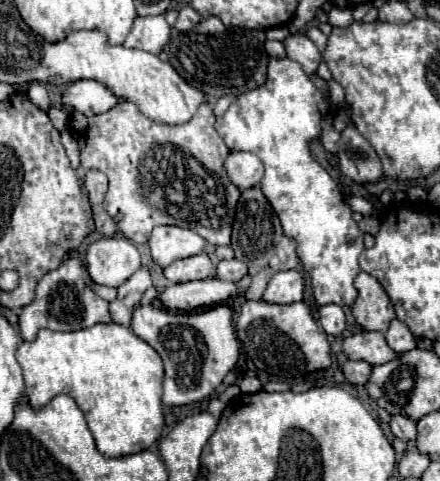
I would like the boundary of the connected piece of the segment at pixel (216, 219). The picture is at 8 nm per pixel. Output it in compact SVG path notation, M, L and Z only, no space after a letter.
M119 100L117 106L113 106L109 112L97 116L83 116L73 112L71 130L73 134L79 132L81 138L81 166L75 170L76 175L84 180L89 170L101 170L109 176L109 192L103 200L103 208L115 220L119 232L135 244L145 244L155 226L173 224L197 232L213 246L227 246L231 242L231 224L241 192L225 174L223 160L227 158L229 148L213 126L215 116L211 104L203 104L195 118L183 126L157 124L145 118L137 106L127 100Z

